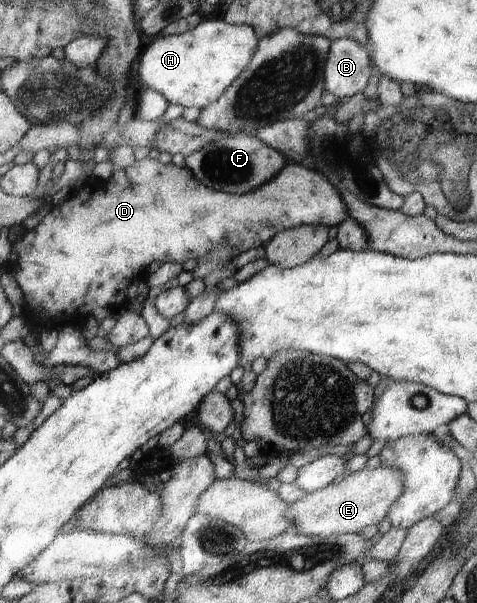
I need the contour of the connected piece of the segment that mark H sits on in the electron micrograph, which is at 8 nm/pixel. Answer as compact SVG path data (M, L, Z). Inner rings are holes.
M225 18L203 19L194 30L181 35L162 34L154 42L148 44L140 56L139 81L144 88L156 90L162 94L171 104L204 109L208 104L220 100L220 96L228 90L228 86L234 82L240 72L244 71L244 68L247 68L252 54L256 51L256 44L259 44L259 39L254 29L247 24L228 24Z

